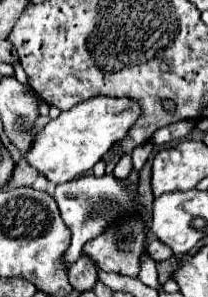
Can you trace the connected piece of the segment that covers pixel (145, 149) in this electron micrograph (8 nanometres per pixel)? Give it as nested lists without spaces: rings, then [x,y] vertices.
[[[145,142],[145,144],[141,144],[141,146],[137,146],[137,148],[133,150],[131,158],[133,158],[133,170],[135,170],[135,172],[139,172],[139,170],[143,168],[143,164],[147,162],[147,158],[149,158],[151,152],[153,152],[153,144],[151,144],[151,142]]]

